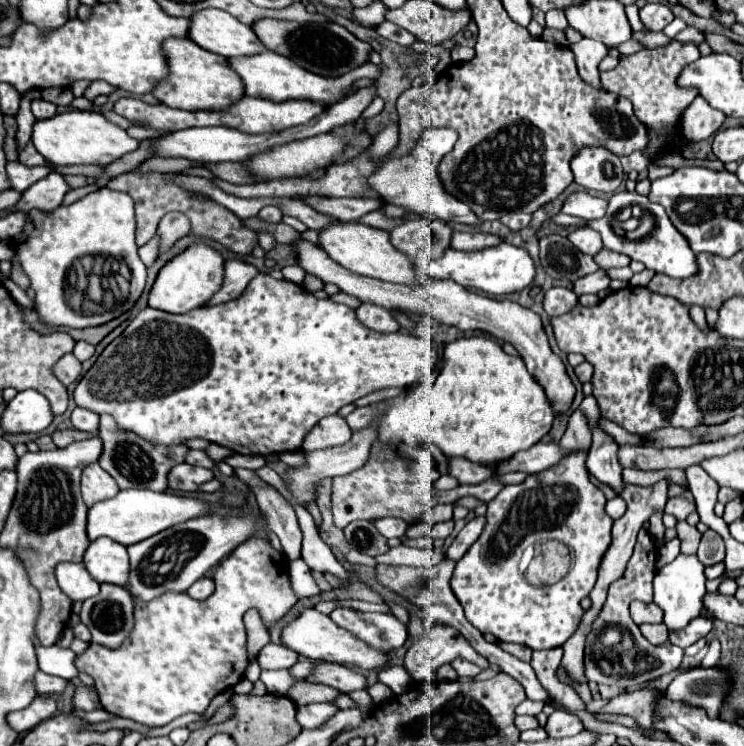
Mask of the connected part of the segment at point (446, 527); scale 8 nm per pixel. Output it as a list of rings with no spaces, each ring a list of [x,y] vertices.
[[[446,521],[446,523],[436,523],[430,531],[430,537],[432,539],[446,539],[450,533],[452,533],[452,527],[454,527],[454,521]]]

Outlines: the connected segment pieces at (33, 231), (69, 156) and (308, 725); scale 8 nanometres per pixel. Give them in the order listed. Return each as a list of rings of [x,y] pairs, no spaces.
[[[106,187],[88,193],[86,197],[78,199],[68,207],[58,207],[52,213],[30,211],[24,231],[14,239],[14,253],[22,269],[30,277],[30,285],[36,293],[36,311],[40,319],[48,325],[66,325],[66,327],[84,329],[92,325],[102,325],[118,317],[120,313],[118,309],[106,311],[102,315],[82,315],[76,313],[72,307],[68,307],[64,297],[64,281],[72,265],[84,255],[110,255],[114,259],[124,261],[130,267],[132,271],[130,297],[126,301],[126,309],[130,309],[142,295],[146,283],[144,263],[138,257],[138,245],[134,241],[134,233],[136,233],[136,221],[134,221],[134,203],[130,195]]]
[[[70,109],[50,119],[38,119],[32,131],[32,143],[36,151],[52,165],[108,165],[114,159],[134,151],[138,141],[128,137],[124,129],[108,123],[98,111]]]
[[[312,703],[312,705],[300,705],[296,711],[296,721],[302,729],[318,729],[322,727],[330,717],[338,713],[338,707],[334,703]]]

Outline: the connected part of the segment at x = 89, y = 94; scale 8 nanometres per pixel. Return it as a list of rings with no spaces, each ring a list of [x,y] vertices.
[[[94,81],[94,83],[90,83],[90,87],[84,91],[84,97],[86,99],[94,99],[94,97],[98,97],[98,95],[110,95],[112,91],[116,91],[112,85],[108,85],[106,81]]]

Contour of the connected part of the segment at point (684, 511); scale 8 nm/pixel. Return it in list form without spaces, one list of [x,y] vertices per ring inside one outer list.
[[[672,497],[672,499],[668,499],[668,503],[666,503],[666,513],[674,515],[676,519],[686,519],[692,511],[696,511],[694,503],[690,503],[690,501],[682,499],[682,497]]]

